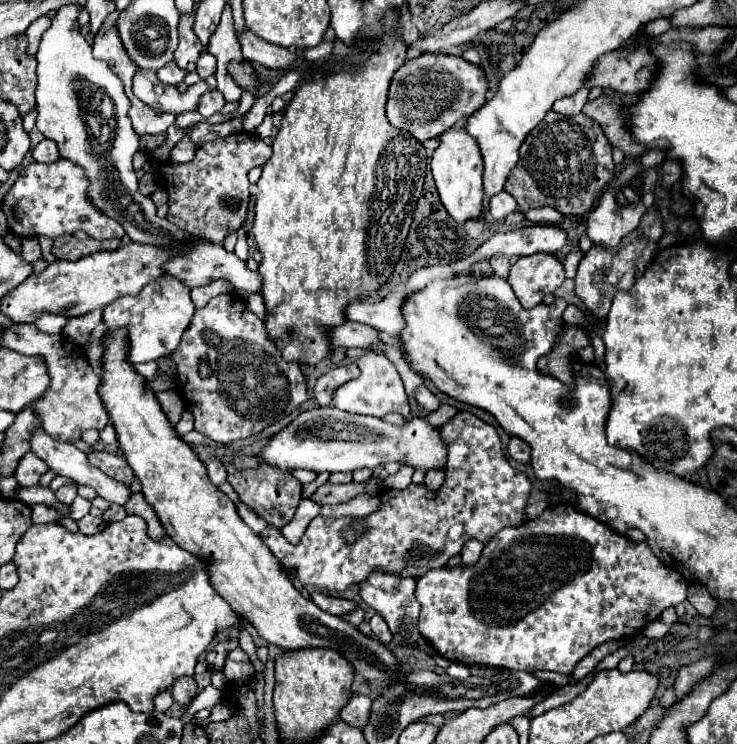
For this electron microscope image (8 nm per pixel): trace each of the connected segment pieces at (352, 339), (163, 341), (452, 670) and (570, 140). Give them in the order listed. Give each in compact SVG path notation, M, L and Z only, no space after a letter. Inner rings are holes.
M342 322L338 328L332 328L330 332L332 348L366 348L378 342L378 330L358 322Z
M166 274L162 280L154 280L154 284L142 288L138 296L122 296L114 300L114 304L108 304L102 312L102 322L106 324L108 332L118 328L128 332L128 362L138 364L172 354L178 348L182 332L188 328L194 310L190 288L186 288L186 284L182 284L178 278Z
M455 662L451 663L446 673L450 677L456 678L456 680L466 680L468 676L471 676L468 666Z
M548 112L544 122L524 140L520 160L504 190L516 198L520 212L552 206L564 216L582 216L594 208L594 200L598 200L610 178L614 178L612 146L602 126L586 114L562 116Z

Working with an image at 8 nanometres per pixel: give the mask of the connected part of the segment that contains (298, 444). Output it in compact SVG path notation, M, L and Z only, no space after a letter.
M334 406L306 410L296 416L282 432L278 432L262 452L262 462L280 470L312 470L320 472L354 472L362 468L374 470L386 462L400 462L414 470L444 470L446 446L440 438L440 428L424 418L410 418L402 426L384 422L374 416L358 416L342 412Z

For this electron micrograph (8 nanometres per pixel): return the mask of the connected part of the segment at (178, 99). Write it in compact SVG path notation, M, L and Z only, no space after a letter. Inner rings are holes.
M140 70L134 74L132 90L144 104L150 104L150 108L154 108L158 112L180 114L180 112L196 110L198 98L204 92L208 92L210 88L204 80L200 80L198 84L190 86L186 92L180 92L176 86L160 82L156 72Z

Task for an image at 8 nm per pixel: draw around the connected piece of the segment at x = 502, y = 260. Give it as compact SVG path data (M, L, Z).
M492 256L492 258L490 258L490 264L492 264L492 268L494 268L494 274L498 274L498 276L502 276L502 278L508 276L510 258L506 258L506 256Z

